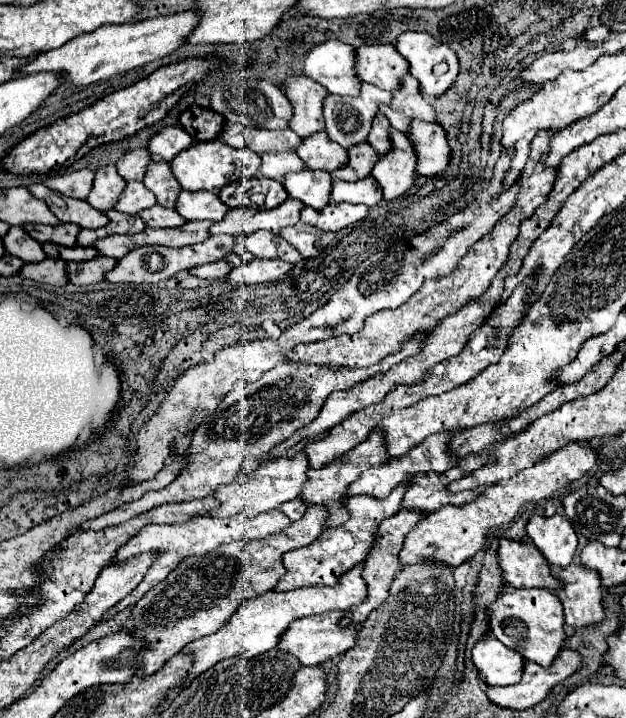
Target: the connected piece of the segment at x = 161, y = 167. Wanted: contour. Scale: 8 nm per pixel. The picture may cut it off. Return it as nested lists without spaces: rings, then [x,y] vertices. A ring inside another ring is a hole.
[[[150,162],[142,182],[150,192],[154,192],[160,206],[174,208],[174,202],[180,192],[180,184],[174,178],[168,162]]]

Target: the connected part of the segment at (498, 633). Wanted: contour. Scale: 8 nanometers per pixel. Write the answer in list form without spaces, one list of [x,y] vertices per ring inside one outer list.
[[[504,584],[500,588],[498,598],[488,606],[488,626],[490,634],[498,638],[504,646],[510,646],[518,654],[522,654],[524,660],[536,662],[544,668],[548,668],[554,658],[560,652],[560,646],[566,638],[564,634],[564,612],[562,602],[558,602],[558,596],[550,590],[542,588],[512,588]]]

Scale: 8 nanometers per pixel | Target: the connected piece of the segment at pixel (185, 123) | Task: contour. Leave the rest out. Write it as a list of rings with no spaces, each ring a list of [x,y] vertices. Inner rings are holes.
[[[192,106],[192,108],[184,110],[180,114],[178,122],[182,124],[182,128],[188,130],[188,134],[196,142],[218,138],[222,132],[222,126],[224,126],[224,118],[220,118],[220,114],[216,114],[210,108],[200,108],[200,106]]]

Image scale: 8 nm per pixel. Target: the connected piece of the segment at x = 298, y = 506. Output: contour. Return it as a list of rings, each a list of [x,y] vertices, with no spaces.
[[[296,498],[296,500],[290,500],[290,502],[284,502],[278,510],[282,512],[282,514],[286,514],[290,520],[300,520],[302,516],[304,516],[304,512],[306,512],[306,504],[300,500],[300,498]]]

